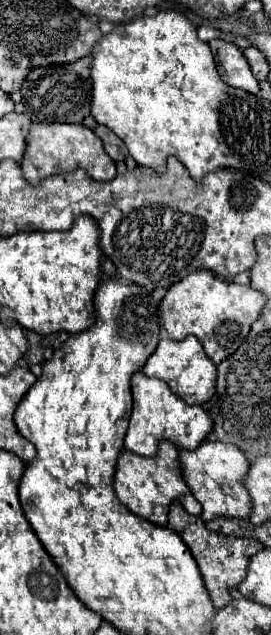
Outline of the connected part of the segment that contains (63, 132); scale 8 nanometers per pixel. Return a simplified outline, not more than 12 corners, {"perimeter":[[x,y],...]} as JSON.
{"perimeter":[[72,123],[32,125],[24,179],[86,169],[98,181],[116,165],[96,133]]}

